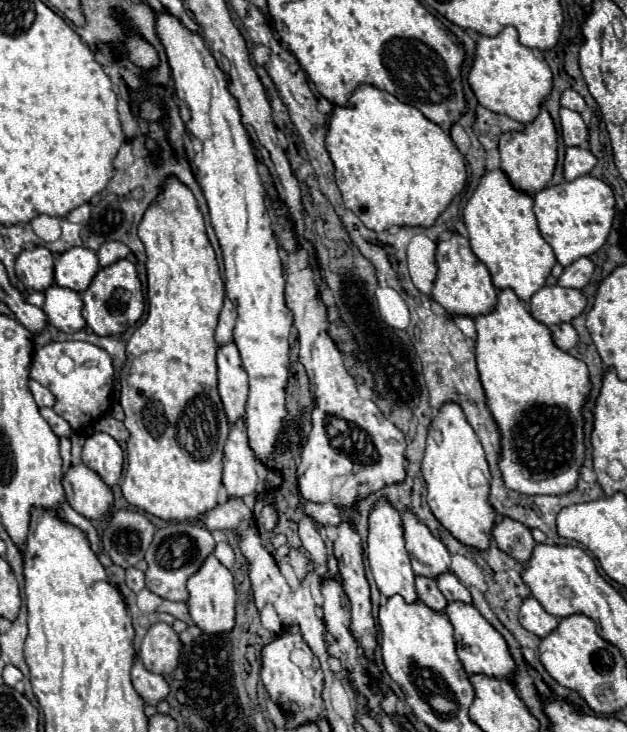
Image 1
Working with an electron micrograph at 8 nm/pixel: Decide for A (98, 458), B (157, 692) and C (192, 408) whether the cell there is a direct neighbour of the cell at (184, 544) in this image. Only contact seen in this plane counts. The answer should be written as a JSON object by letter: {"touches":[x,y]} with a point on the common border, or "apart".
{"A":"apart","B":"apart","C":{"touches":[183,520]}}

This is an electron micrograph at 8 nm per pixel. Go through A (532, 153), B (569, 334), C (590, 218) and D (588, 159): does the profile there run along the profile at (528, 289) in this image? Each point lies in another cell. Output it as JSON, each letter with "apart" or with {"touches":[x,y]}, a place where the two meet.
{"A":{"touches":[511,183]},"B":"apart","C":{"touches":[540,233]},"D":"apart"}

